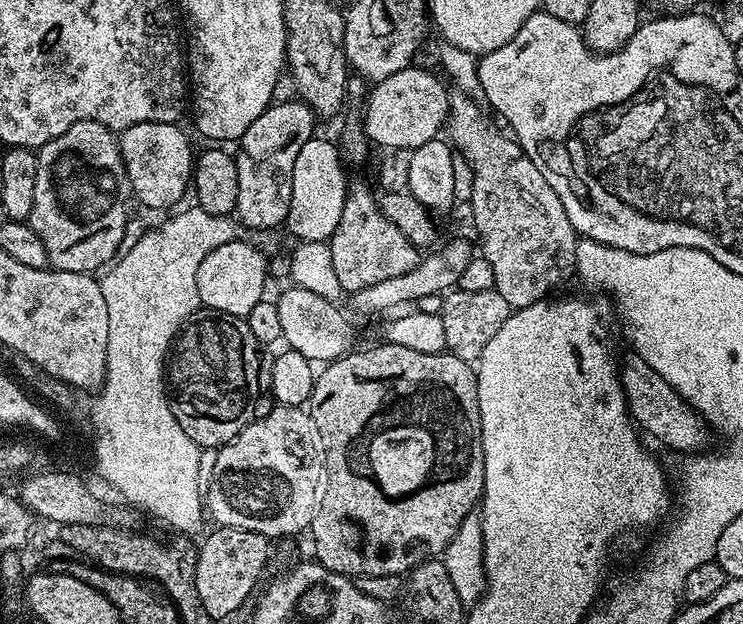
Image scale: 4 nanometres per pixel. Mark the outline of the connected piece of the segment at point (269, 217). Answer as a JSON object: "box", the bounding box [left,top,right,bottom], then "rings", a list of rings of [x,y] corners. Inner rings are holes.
{"box":[234,99,313,232],"rings":[[[299,99],[284,100],[281,104],[273,102],[261,116],[250,122],[250,130],[240,137],[240,149],[234,152],[238,166],[238,202],[234,216],[243,227],[245,224],[256,232],[264,232],[279,224],[281,227],[287,221],[294,161],[298,158],[298,150],[313,139],[312,120],[312,109]]]}

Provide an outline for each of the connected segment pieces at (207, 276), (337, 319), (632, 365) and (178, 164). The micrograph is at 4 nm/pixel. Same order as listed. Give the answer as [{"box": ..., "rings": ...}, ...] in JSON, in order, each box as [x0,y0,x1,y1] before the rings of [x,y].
[{"box":[197,238,268,317],"rings":[[[237,238],[230,243],[222,243],[210,252],[198,266],[197,287],[201,305],[208,310],[228,313],[231,316],[247,317],[250,310],[265,297],[264,288],[268,283],[268,258],[256,247]]]},{"box":[275,288,355,364],"rings":[[[288,288],[275,303],[278,319],[281,321],[282,338],[284,342],[288,342],[287,347],[316,364],[331,363],[338,357],[347,355],[355,345],[354,330],[336,308],[338,306],[305,288]]]},{"box":[619,351,710,454],"rings":[[[629,351],[627,355],[619,365],[619,370],[628,412],[632,415],[633,421],[645,433],[648,431],[654,439],[661,440],[666,447],[684,452],[683,454],[696,454],[707,449],[710,429],[699,412],[677,394],[674,386],[670,386],[670,382],[666,382],[666,378],[662,378],[662,374],[658,374],[658,370],[650,366],[650,362],[646,362],[633,351]]]},{"box":[118,122,194,208],"rings":[[[138,122],[138,126],[130,126],[126,131],[119,133],[118,139],[120,142],[120,153],[124,159],[124,165],[126,166],[126,174],[130,178],[130,186],[132,187],[133,197],[138,201],[141,200],[148,208],[168,208],[171,204],[176,204],[184,196],[184,191],[189,191],[192,182],[192,170],[194,167],[194,151],[192,152],[192,144],[188,141],[186,133],[180,129],[179,123],[163,124],[162,122]]]}]

